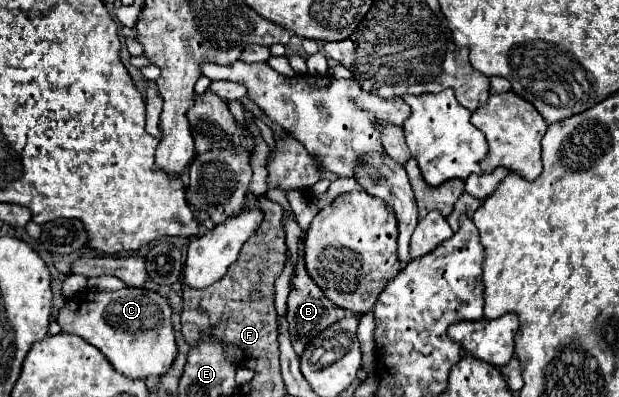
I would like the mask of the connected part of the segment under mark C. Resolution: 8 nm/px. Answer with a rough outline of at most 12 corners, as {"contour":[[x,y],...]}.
{"contour":[[82,290],[56,314],[128,378],[176,358],[168,300]]}

